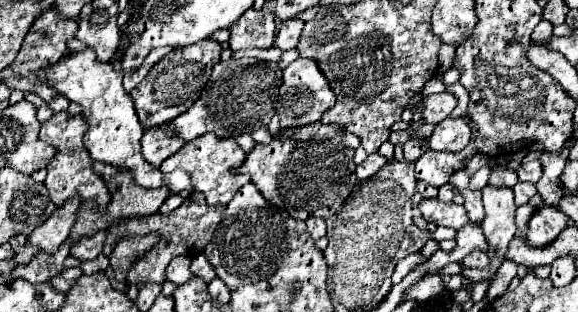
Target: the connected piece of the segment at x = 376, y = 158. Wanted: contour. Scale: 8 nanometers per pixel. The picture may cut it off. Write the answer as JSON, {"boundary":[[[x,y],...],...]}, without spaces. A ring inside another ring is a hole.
{"boundary":[[[378,152],[368,154],[368,158],[366,158],[362,164],[356,166],[356,176],[358,176],[358,180],[366,180],[366,178],[370,178],[370,176],[376,174],[386,162],[388,162],[388,160],[386,160],[384,156],[380,156]]]}

